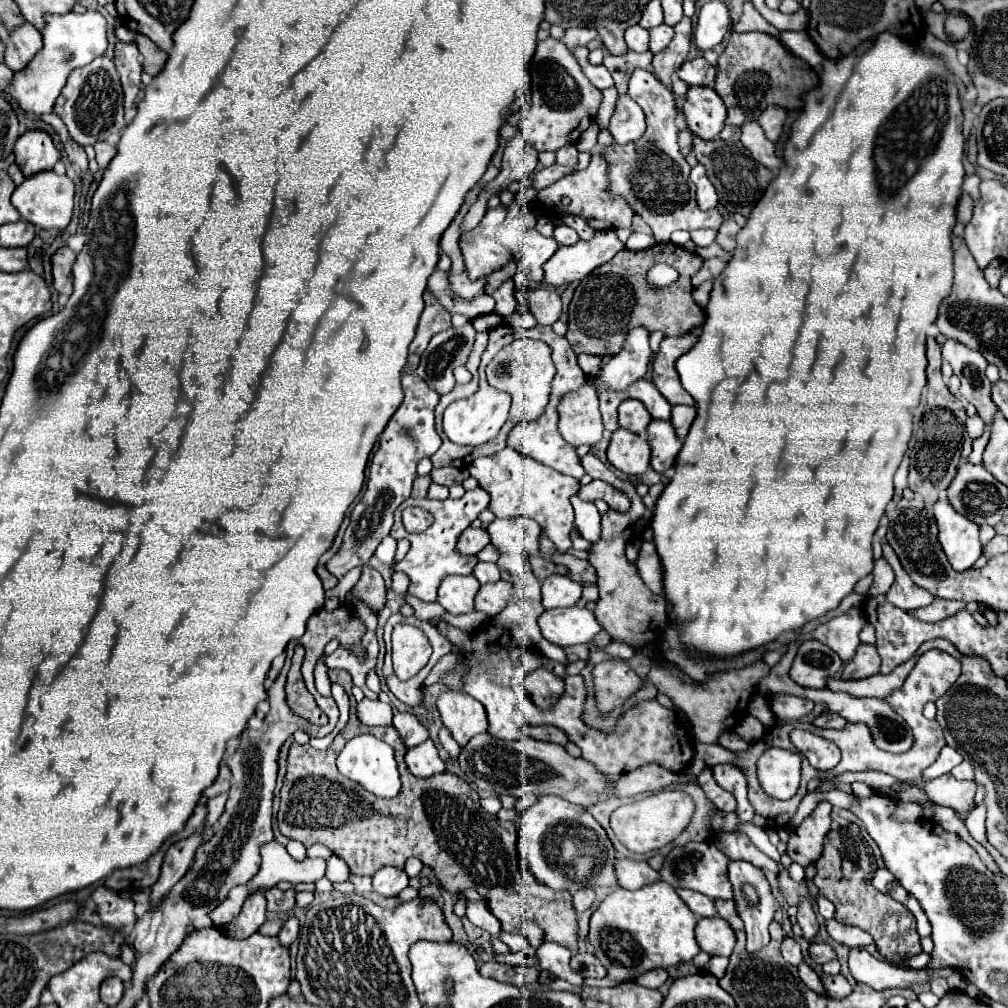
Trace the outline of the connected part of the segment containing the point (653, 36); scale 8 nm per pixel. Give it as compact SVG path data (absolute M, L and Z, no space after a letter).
M660 24L652 28L650 30L650 52L658 54L660 50L664 50L670 44L672 36L674 36L674 28L670 28L668 24Z

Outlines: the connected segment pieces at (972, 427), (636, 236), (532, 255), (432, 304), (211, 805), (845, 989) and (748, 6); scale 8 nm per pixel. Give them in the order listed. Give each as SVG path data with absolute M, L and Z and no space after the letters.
M980 416L968 418L966 430L968 430L968 436L970 436L970 438L980 438L982 432L984 432L984 422L982 422L982 418L980 418Z
M632 233L625 243L629 250L645 250L656 243L652 235L644 233Z
M528 230L526 238L522 242L522 262L520 270L536 282L544 280L544 270L542 264L556 252L558 244L554 238L544 238L536 230Z
M430 292L424 294L424 302L426 302L426 308L420 316L416 338L409 346L409 352L418 356L422 356L425 352L426 346L434 334L450 328L450 314L446 312L446 308L442 308L438 304L438 300L434 300L434 296L430 296Z
M220 794L220 796L212 798L212 800L208 800L208 812L210 812L210 824L214 824L214 822L216 822L216 820L218 820L220 816L222 816L226 800L228 800L228 794Z
M842 974L830 976L830 978L822 978L822 980L824 980L823 986L826 988L830 998L846 998L846 994L852 992L852 986L848 984Z
M746 2L746 4L744 4L744 14L742 14L740 22L736 22L730 32L750 32L750 30L760 30L760 32L766 32L766 34L770 34L770 36L778 36L778 34L780 34L772 24L768 24L768 22L754 10L752 2Z

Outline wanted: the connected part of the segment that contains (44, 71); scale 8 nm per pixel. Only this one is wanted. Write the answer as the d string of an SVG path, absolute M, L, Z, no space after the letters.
M86 10L84 14L46 14L46 24L42 28L42 50L30 60L24 70L14 72L14 78L6 92L18 102L24 112L48 114L52 110L54 100L62 92L66 78L72 70L90 64L94 58L102 56L108 40L106 40L106 20L96 10Z

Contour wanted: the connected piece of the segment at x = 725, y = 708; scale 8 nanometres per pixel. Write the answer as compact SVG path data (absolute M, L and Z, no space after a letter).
M756 662L752 666L746 666L742 670L732 670L714 676L710 682L706 682L702 688L690 688L688 684L682 684L680 680L674 680L668 670L654 666L652 672L646 676L650 680L650 686L658 688L660 694L666 694L690 720L692 732L696 736L696 742L716 742L722 732L732 730L742 722L742 718L748 716L748 702L752 694L756 692L760 680L770 674L770 666L766 662Z

